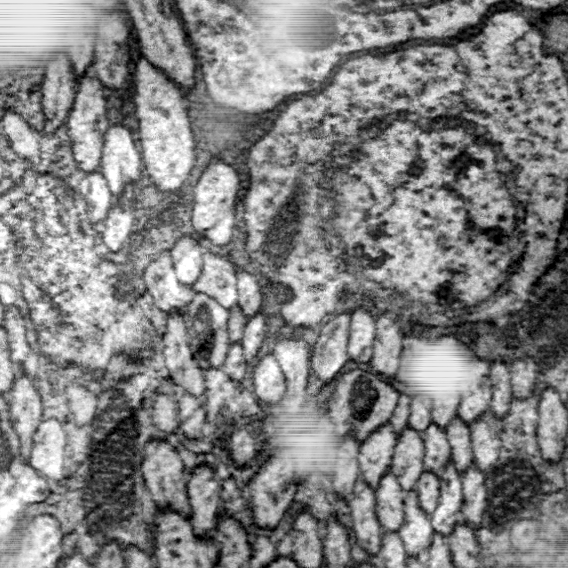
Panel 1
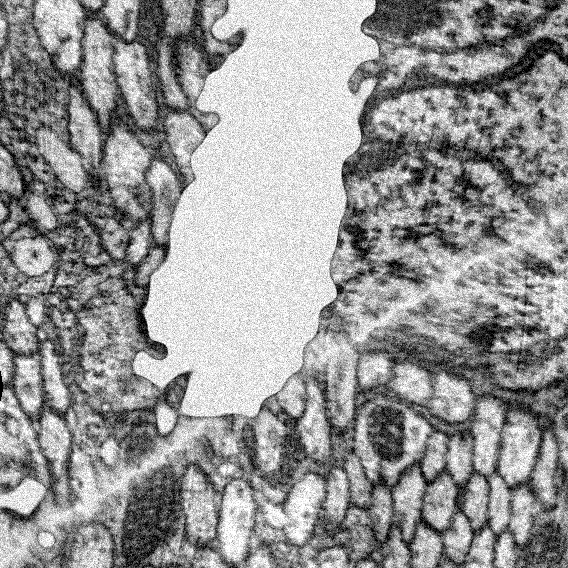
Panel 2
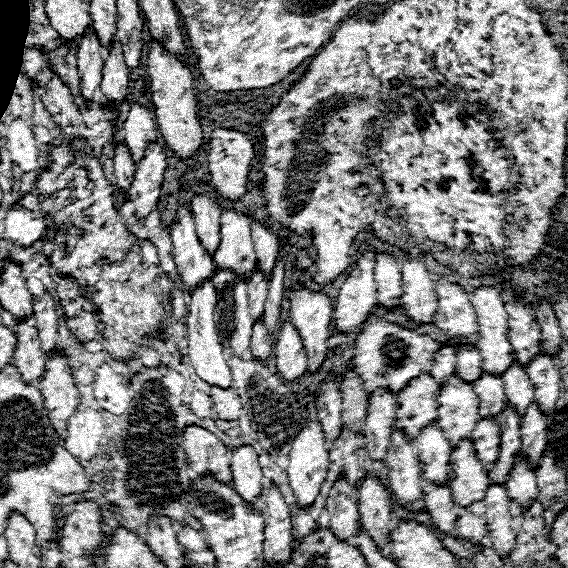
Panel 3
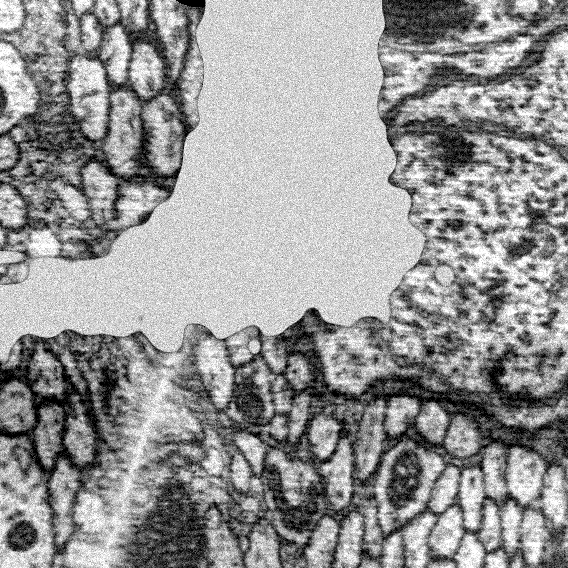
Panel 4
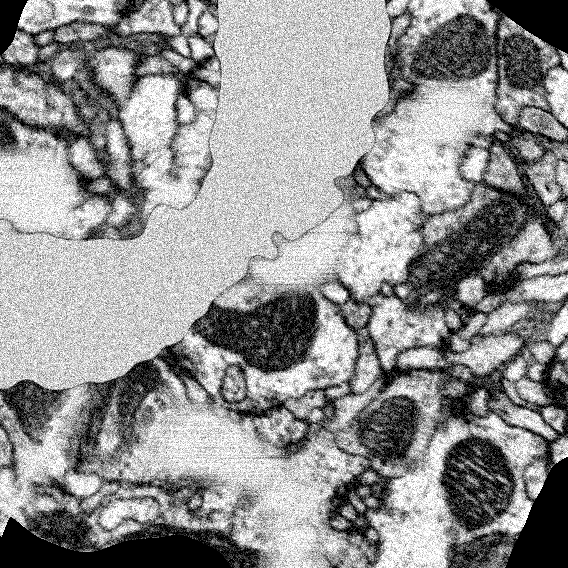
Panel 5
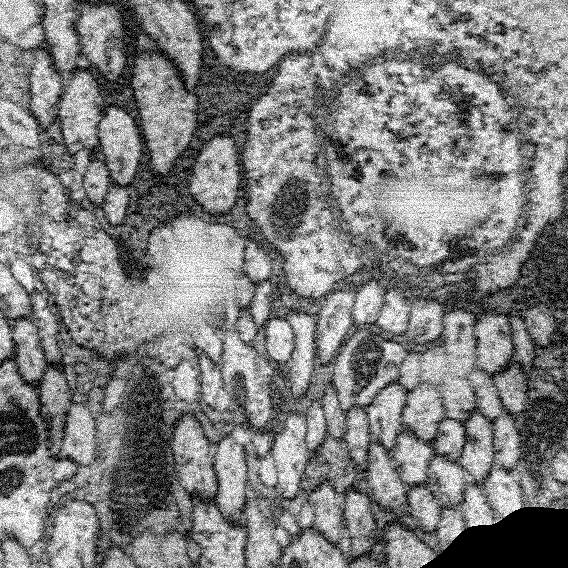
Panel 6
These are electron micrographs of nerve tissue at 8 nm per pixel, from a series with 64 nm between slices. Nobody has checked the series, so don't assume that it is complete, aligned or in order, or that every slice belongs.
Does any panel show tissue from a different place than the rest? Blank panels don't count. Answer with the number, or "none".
5

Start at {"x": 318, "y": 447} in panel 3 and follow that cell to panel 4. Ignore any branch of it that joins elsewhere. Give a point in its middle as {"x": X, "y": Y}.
{"x": 319, "y": 558}

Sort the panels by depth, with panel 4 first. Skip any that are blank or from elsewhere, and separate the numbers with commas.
4, 2, 6, 1, 3

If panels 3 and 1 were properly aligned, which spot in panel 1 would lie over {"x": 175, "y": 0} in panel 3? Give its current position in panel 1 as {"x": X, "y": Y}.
{"x": 174, "y": 6}

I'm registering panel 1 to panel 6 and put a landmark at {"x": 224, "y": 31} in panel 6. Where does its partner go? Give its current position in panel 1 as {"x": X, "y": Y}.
{"x": 220, "y": 70}

